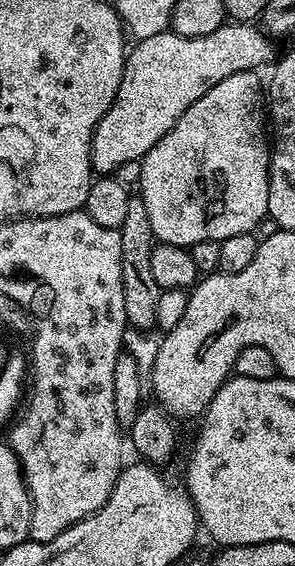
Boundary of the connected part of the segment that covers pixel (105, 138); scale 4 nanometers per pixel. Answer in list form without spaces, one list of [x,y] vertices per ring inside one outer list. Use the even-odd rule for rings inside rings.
[[[228,22],[223,24],[213,34],[205,34],[205,38],[185,38],[170,30],[161,34],[153,34],[153,38],[145,38],[138,41],[127,53],[127,61],[123,67],[121,86],[109,106],[109,110],[101,118],[101,122],[95,127],[95,133],[91,135],[91,166],[96,173],[111,174],[123,163],[142,160],[143,155],[217,82],[225,82],[233,74],[250,72],[258,69],[258,64],[270,65],[276,59],[275,48],[271,44],[262,27],[251,22]]]

